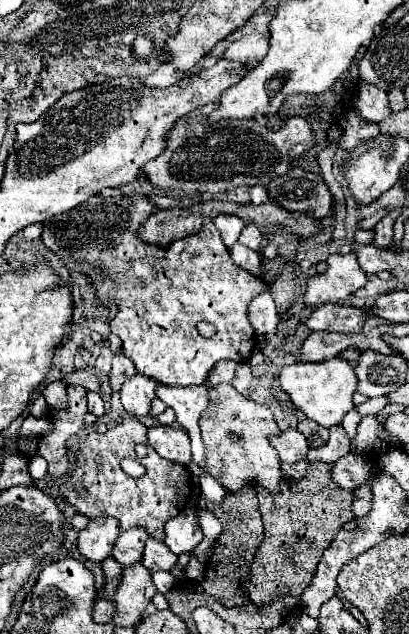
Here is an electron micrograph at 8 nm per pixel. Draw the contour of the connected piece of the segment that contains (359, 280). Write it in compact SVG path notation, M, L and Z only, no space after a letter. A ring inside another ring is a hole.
M329 254L327 270L309 276L305 290L305 308L317 308L327 302L339 302L365 286L367 274L361 270L355 254Z

